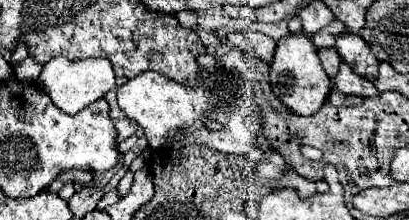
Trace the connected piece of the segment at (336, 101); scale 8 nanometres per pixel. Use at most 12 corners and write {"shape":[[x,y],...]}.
{"shape":[[333,87],[327,101],[335,107],[357,105],[363,99],[349,99]]}

